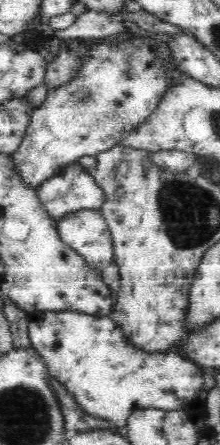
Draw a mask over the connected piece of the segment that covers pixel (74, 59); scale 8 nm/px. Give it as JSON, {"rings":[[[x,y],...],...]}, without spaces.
{"rings":[[[68,40],[66,48],[60,52],[60,55],[56,57],[56,60],[45,71],[45,83],[48,85],[49,90],[68,82],[68,78],[72,78],[72,72],[80,60],[85,50],[88,50],[90,46],[80,46],[75,40]]]}

